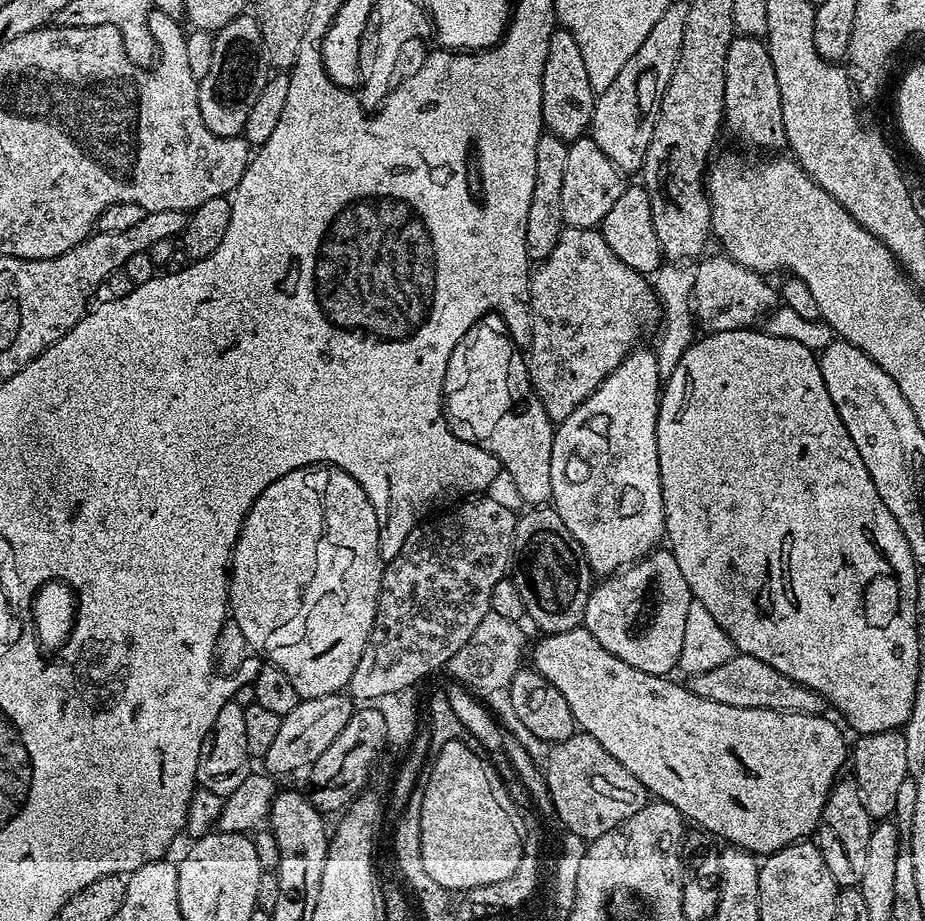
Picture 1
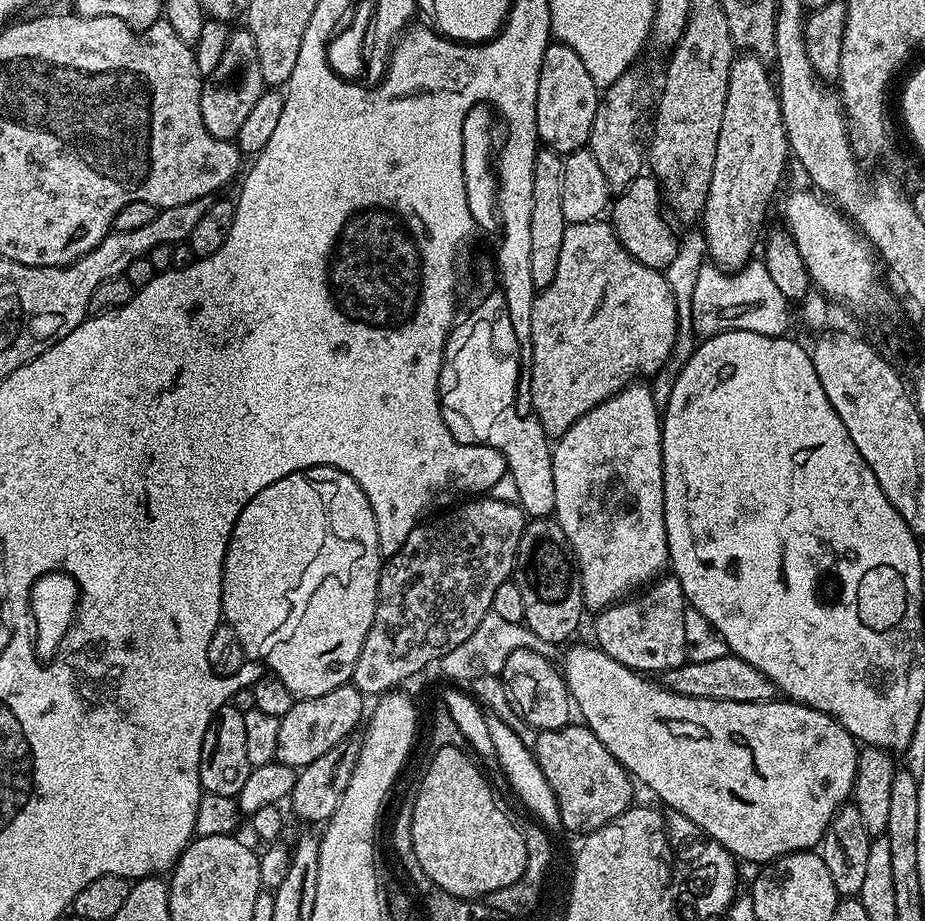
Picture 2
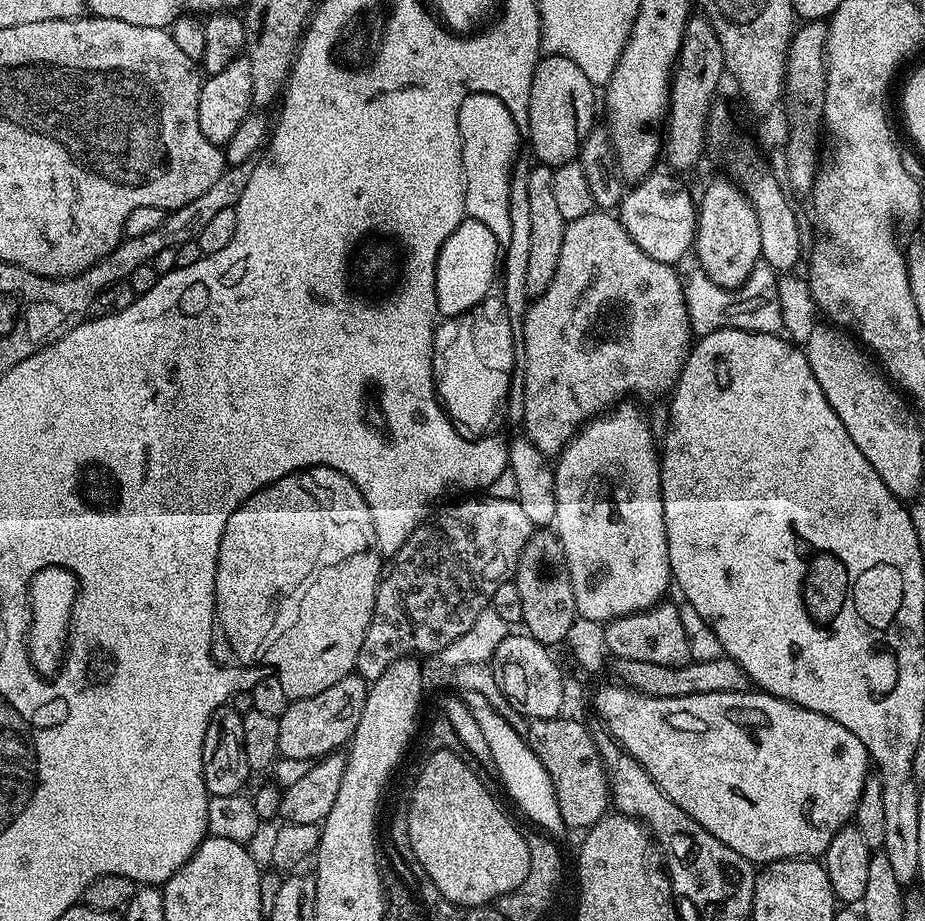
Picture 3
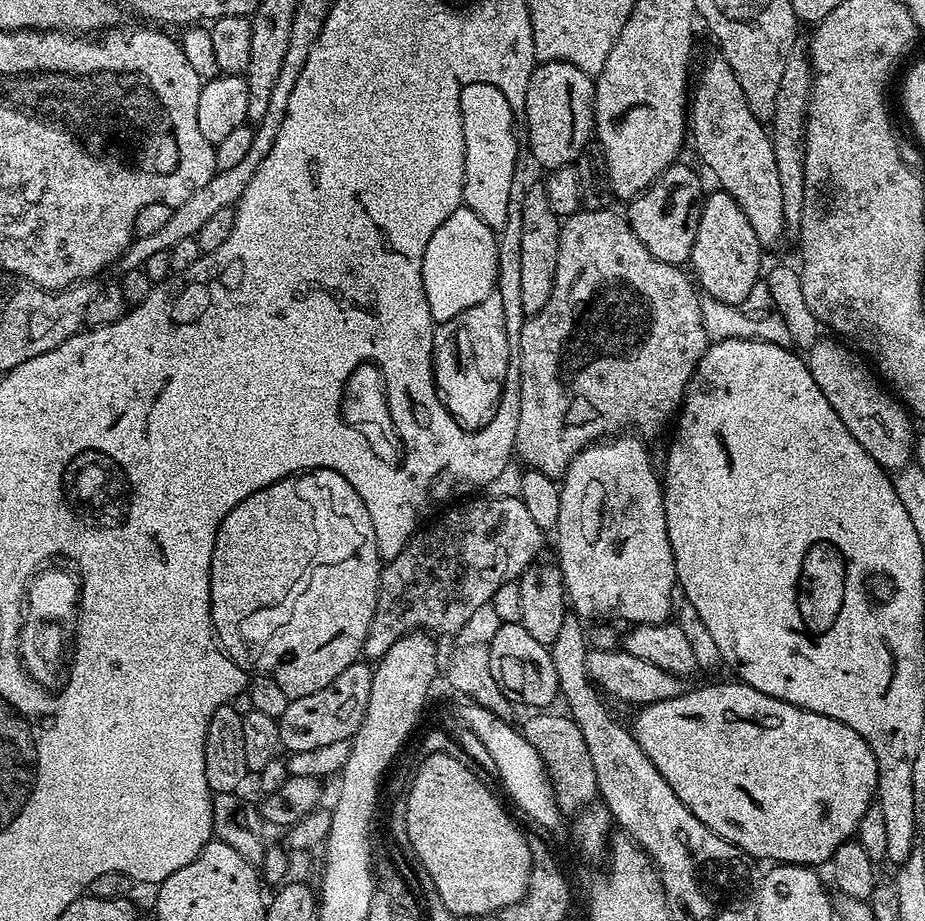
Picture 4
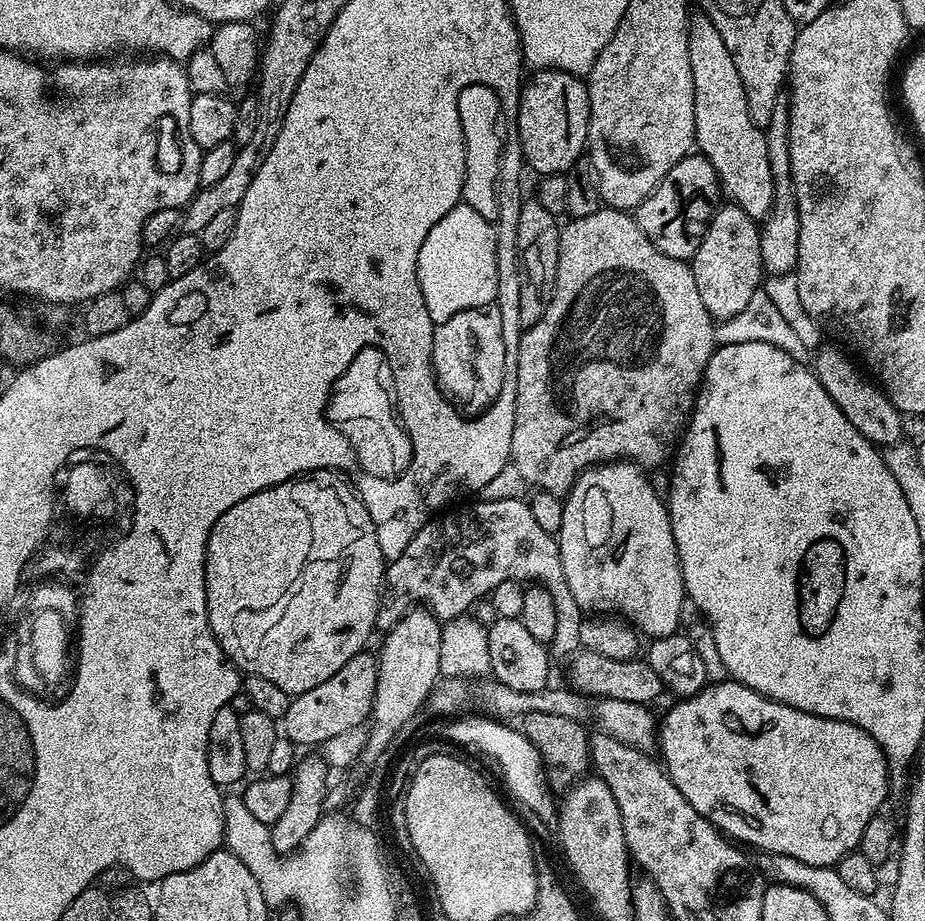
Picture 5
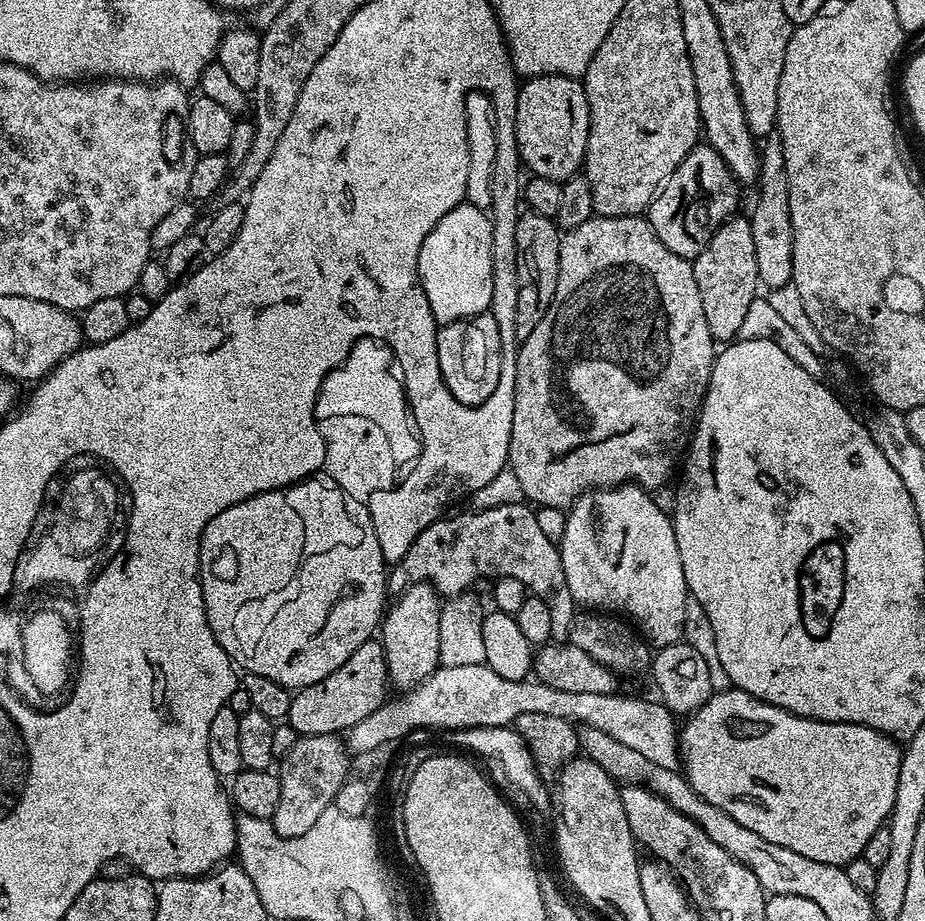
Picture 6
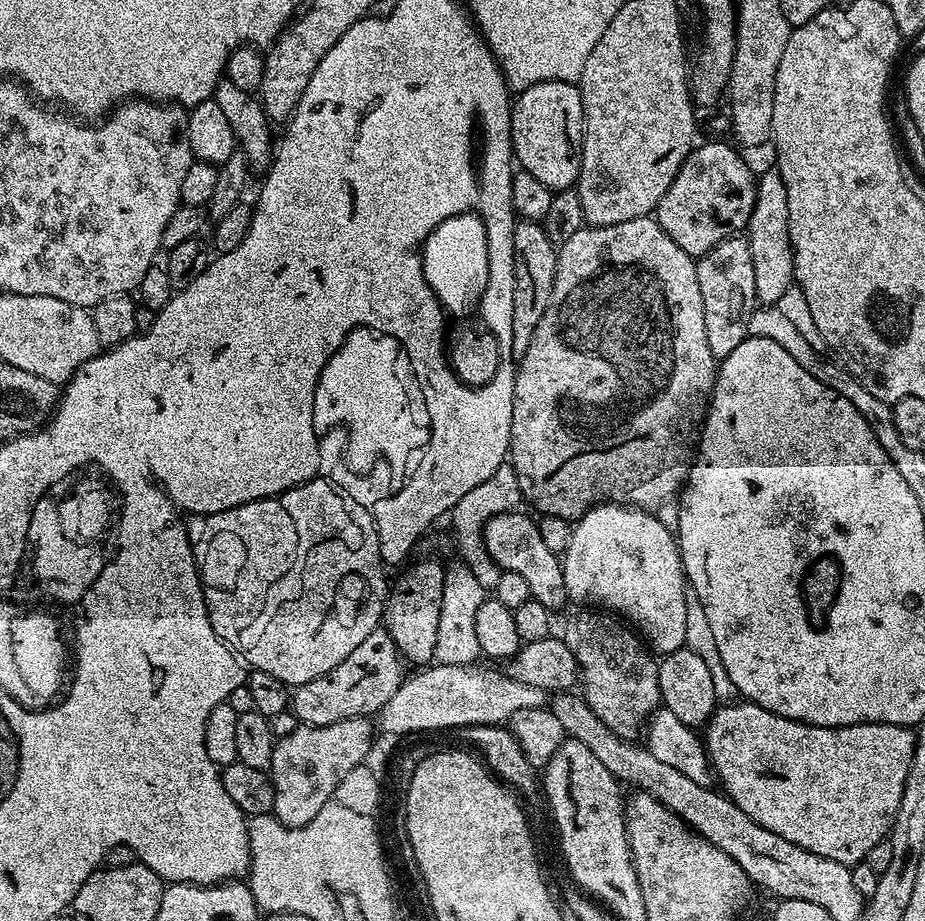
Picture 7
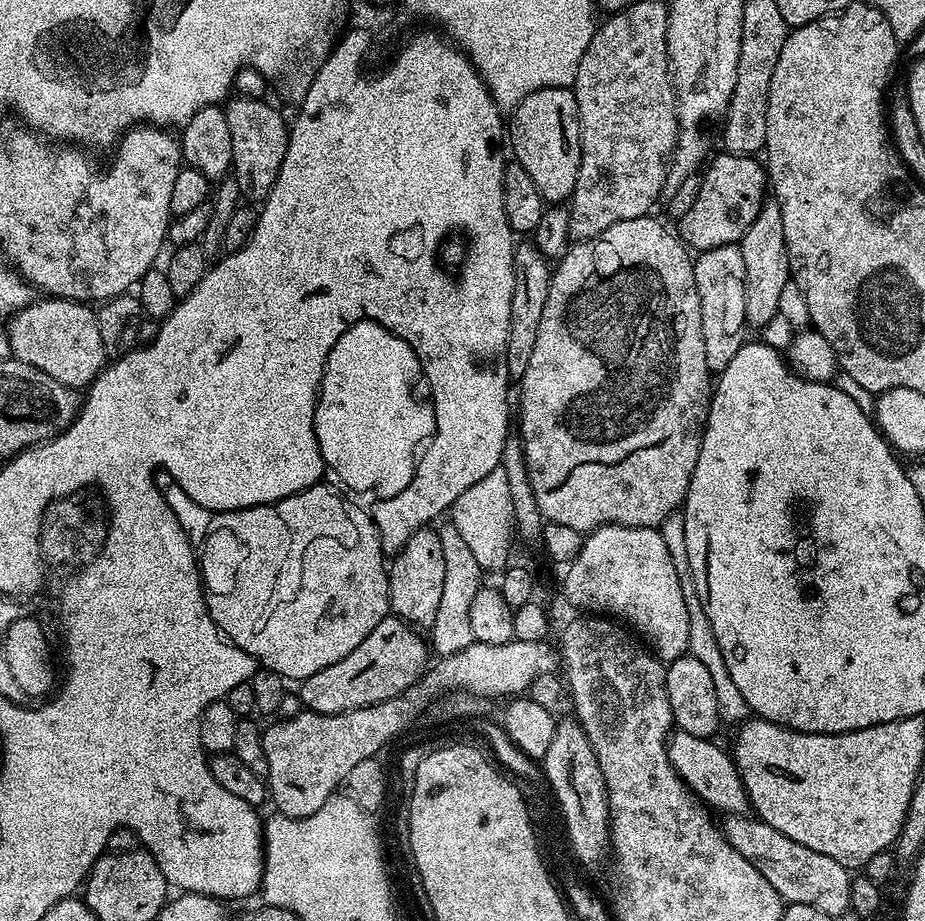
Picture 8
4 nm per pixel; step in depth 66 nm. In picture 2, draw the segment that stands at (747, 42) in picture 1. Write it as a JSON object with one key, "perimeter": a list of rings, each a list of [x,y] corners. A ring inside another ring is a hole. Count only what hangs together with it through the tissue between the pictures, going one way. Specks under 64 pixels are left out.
{"perimeter":[[[740,54],[733,59],[728,75],[726,102],[722,110],[722,126],[718,130],[718,146],[714,154],[714,170],[710,174],[708,197],[702,217],[702,229],[708,247],[707,259],[723,270],[743,268],[753,259],[752,243],[756,236],[752,233],[752,215],[759,204],[764,204],[776,192],[780,179],[784,176],[784,163],[790,160],[788,135],[782,122],[780,98],[773,79],[759,65],[759,59],[750,54]]]}

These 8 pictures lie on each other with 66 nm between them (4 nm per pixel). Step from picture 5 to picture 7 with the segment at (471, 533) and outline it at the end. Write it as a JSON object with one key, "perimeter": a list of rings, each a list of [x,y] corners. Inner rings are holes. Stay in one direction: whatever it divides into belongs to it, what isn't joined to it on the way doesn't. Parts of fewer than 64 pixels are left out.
{"perimeter":[[[524,510],[498,514],[490,518],[490,522],[486,522],[484,527],[484,545],[497,567],[505,572],[519,574],[526,578],[526,582],[530,582],[532,599],[542,602],[542,606],[557,610],[556,608],[569,603],[561,557],[546,547],[539,523],[535,519],[531,520]]]}

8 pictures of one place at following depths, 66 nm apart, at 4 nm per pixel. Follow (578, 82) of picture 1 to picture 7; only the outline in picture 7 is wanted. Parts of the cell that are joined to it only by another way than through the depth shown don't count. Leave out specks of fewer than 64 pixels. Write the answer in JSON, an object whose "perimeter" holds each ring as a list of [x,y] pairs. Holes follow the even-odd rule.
{"perimeter":[[[538,82],[512,100],[512,151],[523,171],[534,174],[542,186],[558,193],[575,185],[580,176],[584,108],[575,83]]]}

